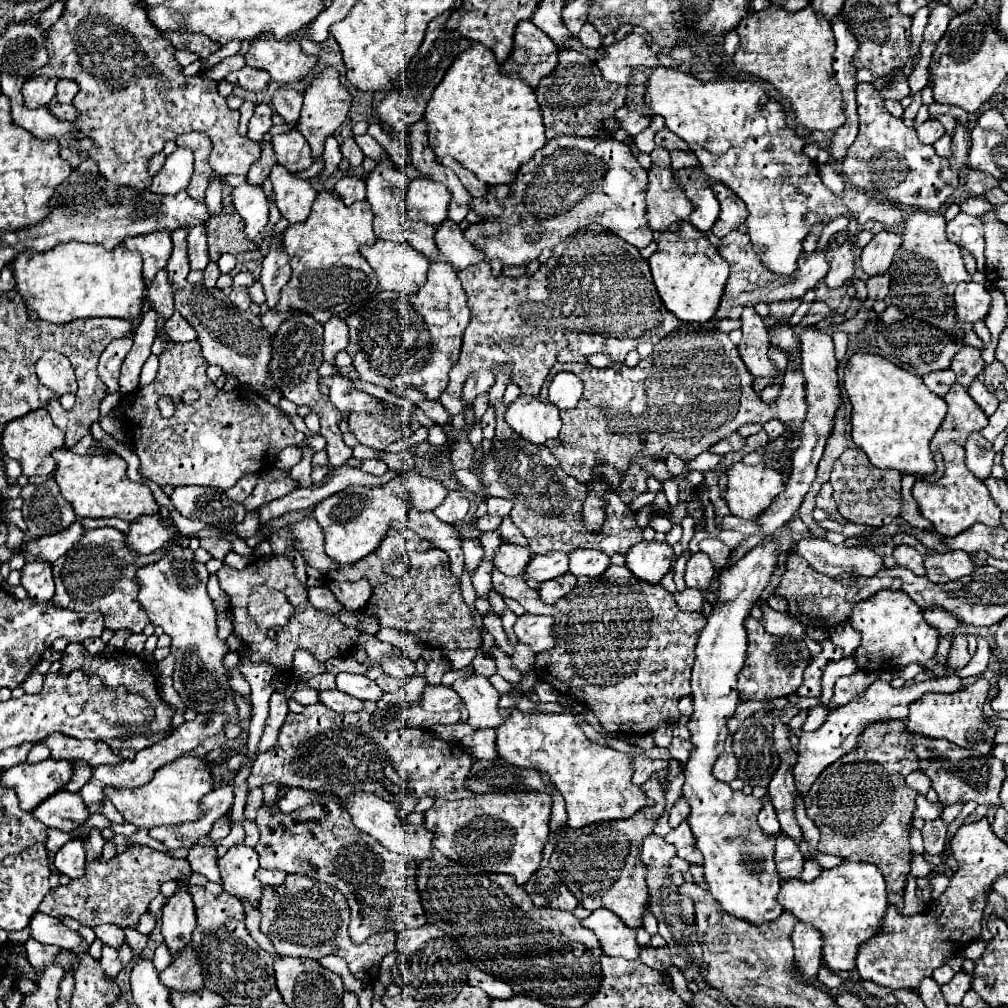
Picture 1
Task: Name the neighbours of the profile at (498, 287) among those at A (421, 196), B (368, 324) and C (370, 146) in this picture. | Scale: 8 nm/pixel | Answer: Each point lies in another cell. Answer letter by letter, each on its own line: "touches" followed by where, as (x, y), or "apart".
A: apart
B: touches (462, 334)
C: apart

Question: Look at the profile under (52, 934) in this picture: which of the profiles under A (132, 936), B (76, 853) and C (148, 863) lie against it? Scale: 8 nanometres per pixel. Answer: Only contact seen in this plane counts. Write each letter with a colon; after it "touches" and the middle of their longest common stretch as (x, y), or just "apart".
A: apart
B: apart
C: touches (48, 914)

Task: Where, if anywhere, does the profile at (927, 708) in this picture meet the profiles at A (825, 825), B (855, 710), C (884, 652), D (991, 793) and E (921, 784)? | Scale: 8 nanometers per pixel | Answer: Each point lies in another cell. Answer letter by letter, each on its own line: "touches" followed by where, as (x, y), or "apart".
A: touches (906, 727)
B: touches (927, 693)
C: apart
D: touches (950, 741)
E: apart

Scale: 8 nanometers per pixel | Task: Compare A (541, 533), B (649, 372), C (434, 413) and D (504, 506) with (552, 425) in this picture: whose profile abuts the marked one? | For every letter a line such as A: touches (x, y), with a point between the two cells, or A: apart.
A: touches (518, 434)
B: touches (559, 431)
C: apart
D: apart

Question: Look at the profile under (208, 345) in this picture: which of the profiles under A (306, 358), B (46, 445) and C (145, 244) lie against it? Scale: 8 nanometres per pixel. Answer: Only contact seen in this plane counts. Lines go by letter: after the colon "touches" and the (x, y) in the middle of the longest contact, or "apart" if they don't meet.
A: touches (269, 355)
B: apart
C: touches (171, 250)

